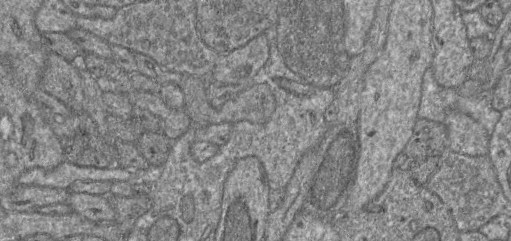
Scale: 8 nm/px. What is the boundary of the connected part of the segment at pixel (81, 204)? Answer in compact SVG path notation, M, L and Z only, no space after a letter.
M70 192L66 203L74 212L91 221L114 223L115 211L106 195Z

